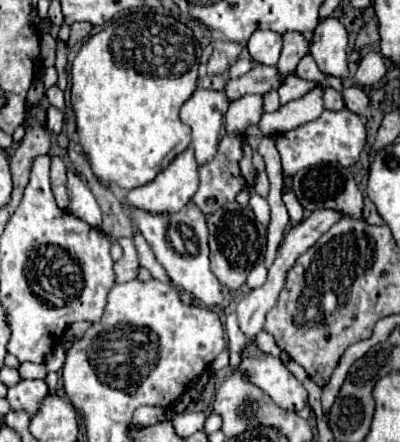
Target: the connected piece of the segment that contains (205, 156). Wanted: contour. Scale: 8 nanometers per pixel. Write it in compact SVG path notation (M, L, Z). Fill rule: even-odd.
M198 88L180 110L180 120L192 128L192 148L196 162L210 162L218 150L222 136L226 134L224 116L228 100L224 92Z

